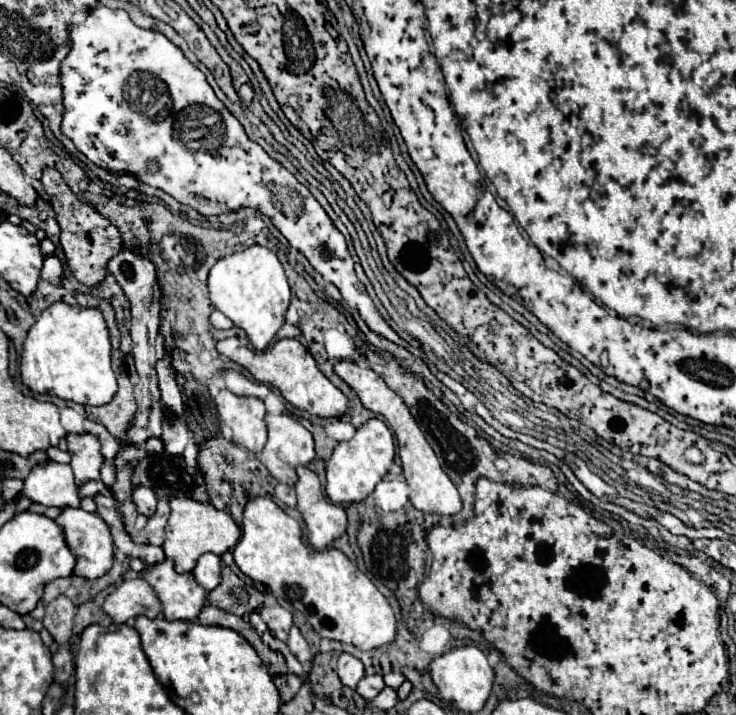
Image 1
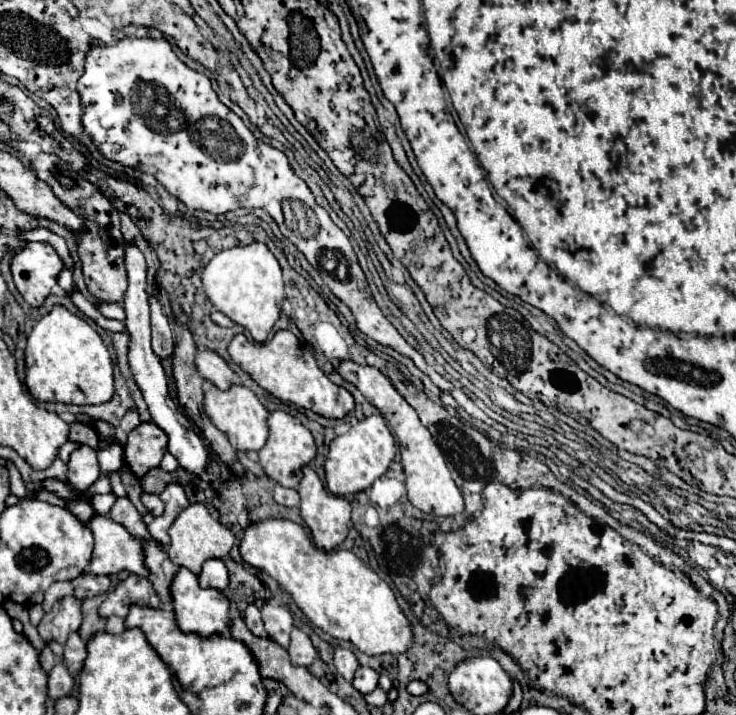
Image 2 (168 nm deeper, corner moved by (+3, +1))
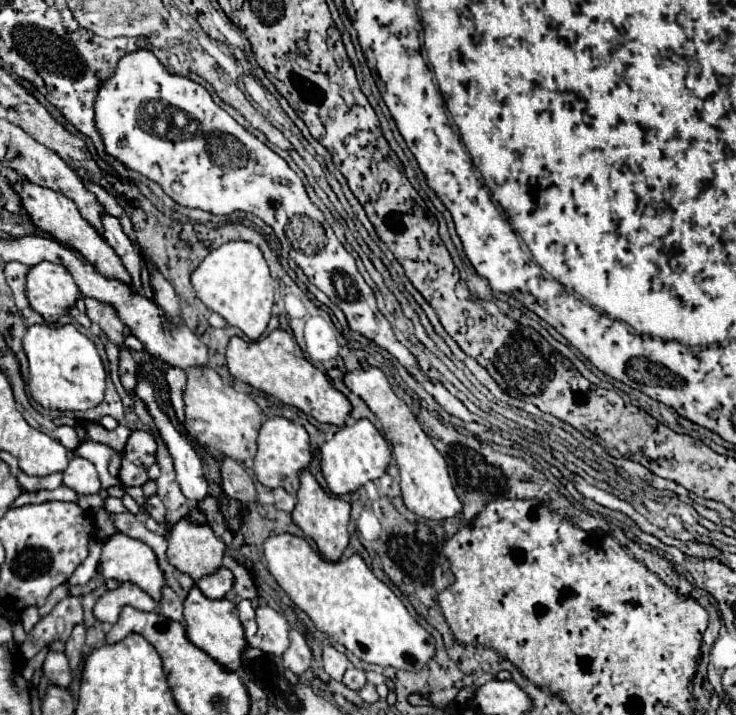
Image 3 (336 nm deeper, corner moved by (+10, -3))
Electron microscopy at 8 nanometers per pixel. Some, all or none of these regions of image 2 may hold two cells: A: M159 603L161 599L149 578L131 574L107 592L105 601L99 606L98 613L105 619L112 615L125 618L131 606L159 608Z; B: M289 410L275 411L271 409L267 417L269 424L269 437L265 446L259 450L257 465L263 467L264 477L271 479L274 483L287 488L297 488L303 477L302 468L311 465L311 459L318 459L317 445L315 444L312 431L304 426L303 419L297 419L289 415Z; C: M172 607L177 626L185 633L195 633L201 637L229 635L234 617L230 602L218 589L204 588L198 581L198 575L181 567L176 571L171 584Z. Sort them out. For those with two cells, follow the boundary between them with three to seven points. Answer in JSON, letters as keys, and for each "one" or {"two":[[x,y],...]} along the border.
{"A":"one","B":"one","C":"one"}

